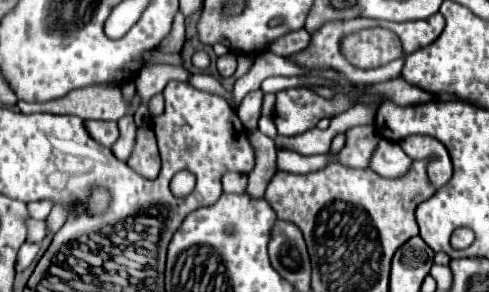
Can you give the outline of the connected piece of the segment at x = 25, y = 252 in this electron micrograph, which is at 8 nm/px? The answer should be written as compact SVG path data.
M24 244L22 248L20 248L20 252L18 252L18 260L16 260L16 272L20 274L24 268L28 268L30 266L30 262L36 258L36 254L38 254L38 244Z

